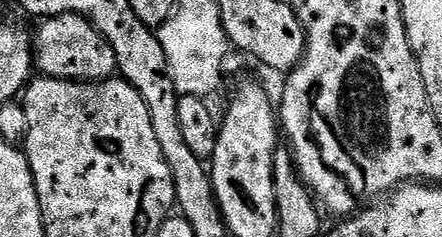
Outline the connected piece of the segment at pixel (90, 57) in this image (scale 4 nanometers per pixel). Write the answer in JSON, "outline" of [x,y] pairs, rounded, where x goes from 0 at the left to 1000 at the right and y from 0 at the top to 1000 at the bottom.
{"outline":[[[122,68],[104,80],[102,101],[79,135],[79,270],[104,321],[122,321],[136,338],[181,338],[208,346],[213,338],[249,333],[265,304],[260,211],[215,127],[210,101],[199,101],[183,68]]]}

